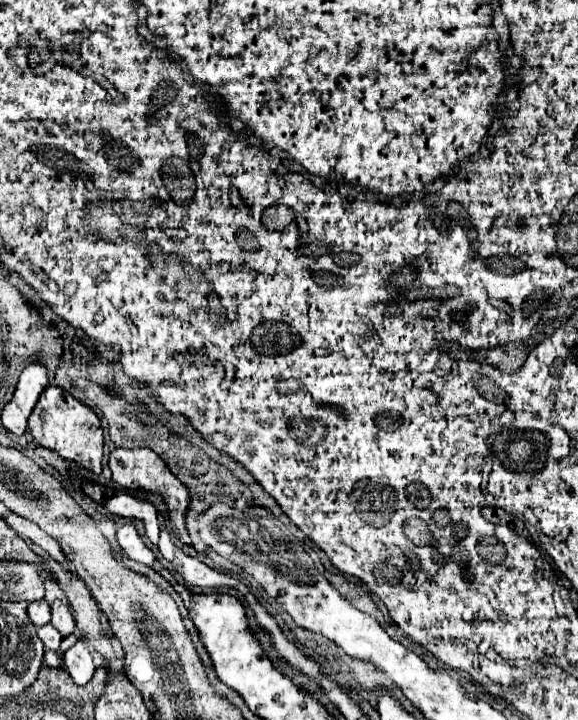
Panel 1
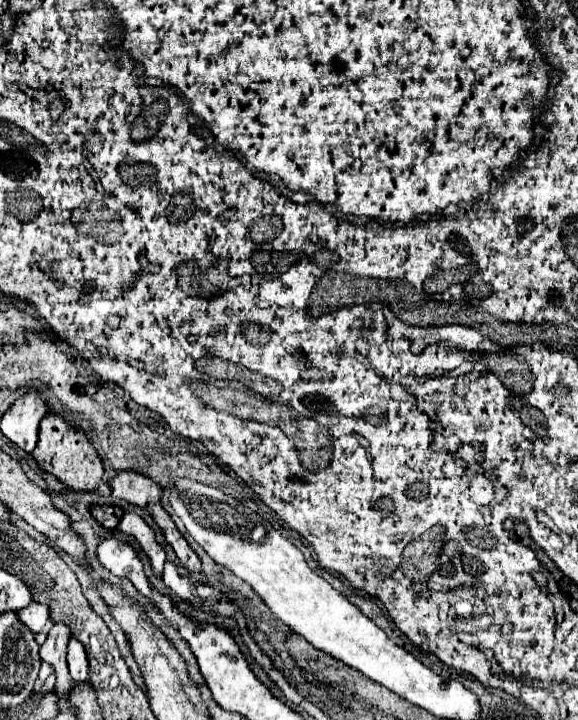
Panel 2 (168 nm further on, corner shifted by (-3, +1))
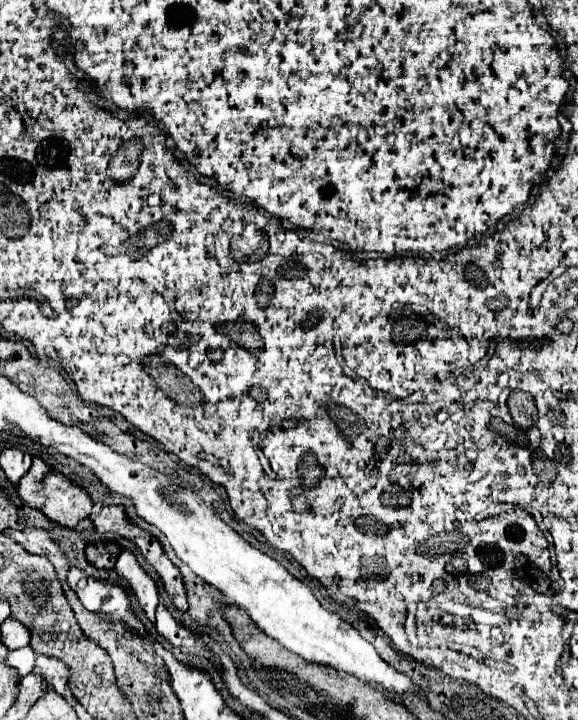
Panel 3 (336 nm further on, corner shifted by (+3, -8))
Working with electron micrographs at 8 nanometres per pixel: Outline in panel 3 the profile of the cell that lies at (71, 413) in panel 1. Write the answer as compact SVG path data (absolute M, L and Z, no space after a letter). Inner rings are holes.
M34 457L32 467L28 469L28 473L22 477L22 481L18 485L20 485L18 493L26 505L44 511L46 517L60 523L62 527L70 527L76 531L92 531L94 529L92 519L90 519L92 499L90 499L88 491L84 487L80 487L76 481L72 481L68 475L64 475L60 471L52 471L44 463L42 457Z

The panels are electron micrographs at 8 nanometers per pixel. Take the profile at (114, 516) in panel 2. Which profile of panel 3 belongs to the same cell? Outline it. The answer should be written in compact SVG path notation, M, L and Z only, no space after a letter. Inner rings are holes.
M88 543L86 547L86 557L90 559L92 565L96 567L108 567L112 569L116 563L118 553L110 553L112 543L104 543L104 545L96 545L96 543Z

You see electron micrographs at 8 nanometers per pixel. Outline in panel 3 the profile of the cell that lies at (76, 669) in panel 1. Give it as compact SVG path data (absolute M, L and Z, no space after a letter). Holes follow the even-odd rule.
M36 657L34 673L42 675L44 683L48 683L56 693L64 695L68 691L68 679L70 679L70 667L62 665L56 657Z

